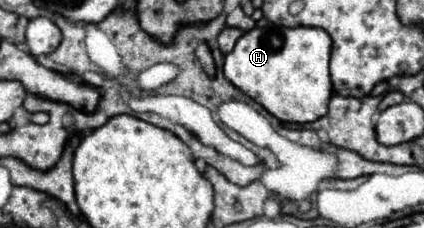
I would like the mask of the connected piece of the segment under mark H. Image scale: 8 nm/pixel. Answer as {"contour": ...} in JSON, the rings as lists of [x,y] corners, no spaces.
{"contour":[[[255,27],[251,31],[245,31],[235,43],[233,51],[225,55],[225,77],[245,95],[261,103],[279,121],[309,123],[327,113],[327,105],[333,95],[333,83],[329,75],[329,53],[331,37],[319,27]]]}

